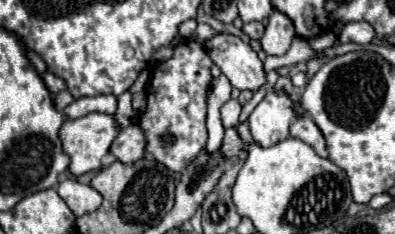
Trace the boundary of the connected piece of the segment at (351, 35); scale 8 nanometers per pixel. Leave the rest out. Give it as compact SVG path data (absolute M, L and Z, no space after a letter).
M358 21L358 23L346 23L342 33L338 35L340 43L348 43L348 41L354 41L354 43L370 43L372 39L376 37L376 31L372 29L372 25L368 25L366 21Z

